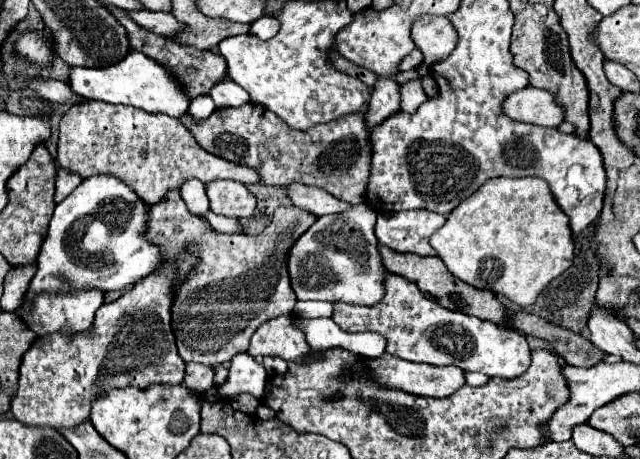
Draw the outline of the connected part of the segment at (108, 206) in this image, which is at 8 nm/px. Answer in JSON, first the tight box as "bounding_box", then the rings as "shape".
{"bounding_box":[21,175,161,313],"shape":[[[95,175],[85,179],[65,201],[55,207],[55,215],[49,223],[49,235],[43,241],[39,259],[37,259],[37,273],[31,279],[31,289],[27,289],[27,297],[23,297],[21,311],[31,313],[33,297],[39,293],[73,293],[73,291],[87,291],[99,289],[103,293],[113,289],[123,289],[147,277],[161,261],[159,247],[151,245],[143,237],[143,225],[147,221],[147,205],[119,179],[111,175]]]}

